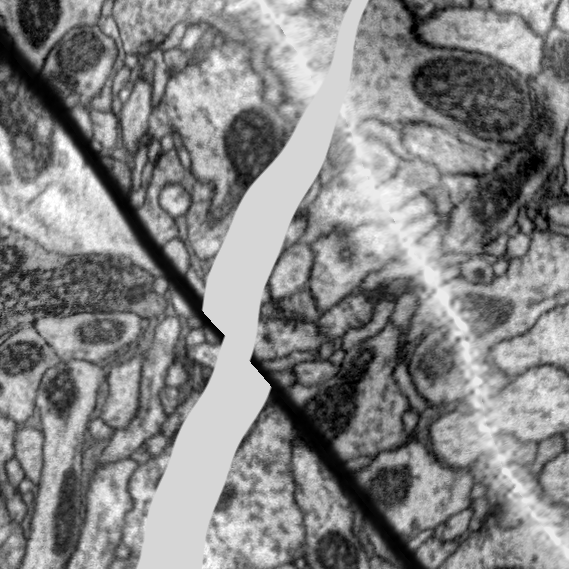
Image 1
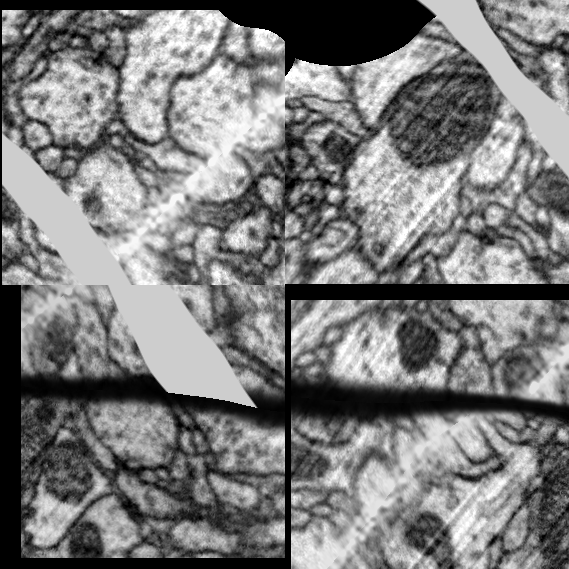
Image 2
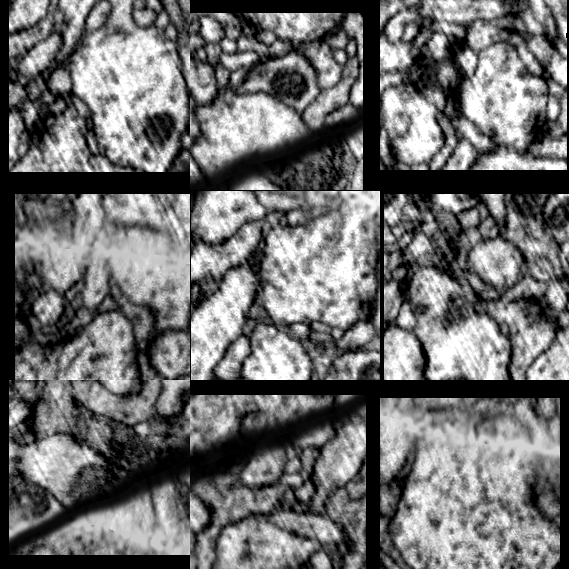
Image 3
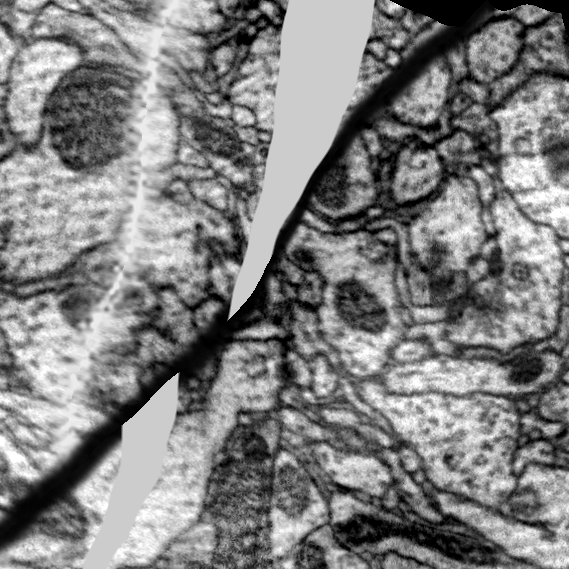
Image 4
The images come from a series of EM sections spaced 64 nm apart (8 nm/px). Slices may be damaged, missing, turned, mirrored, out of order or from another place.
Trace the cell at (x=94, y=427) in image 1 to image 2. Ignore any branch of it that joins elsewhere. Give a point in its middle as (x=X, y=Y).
(x=178, y=470)

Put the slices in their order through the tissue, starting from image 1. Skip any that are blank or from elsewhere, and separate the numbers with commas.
1, 4, 2, 3

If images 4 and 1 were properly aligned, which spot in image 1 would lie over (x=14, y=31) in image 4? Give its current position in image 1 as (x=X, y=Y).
(x=550, y=12)

